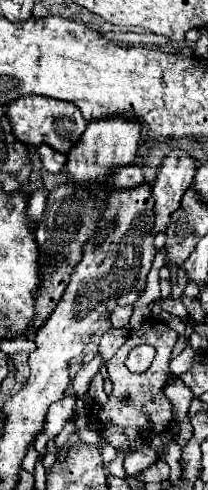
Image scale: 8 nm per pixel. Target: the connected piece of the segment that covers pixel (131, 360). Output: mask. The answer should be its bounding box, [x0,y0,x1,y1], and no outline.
[126,344,154,372]

